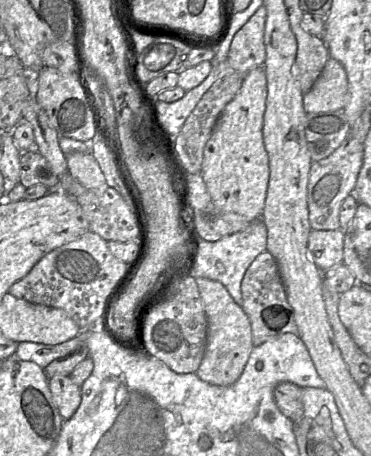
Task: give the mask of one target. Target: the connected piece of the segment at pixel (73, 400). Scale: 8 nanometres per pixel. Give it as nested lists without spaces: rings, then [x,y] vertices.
[[[57,375],[48,378],[53,401],[64,420],[70,419],[81,403],[81,387],[75,384],[70,375]]]

